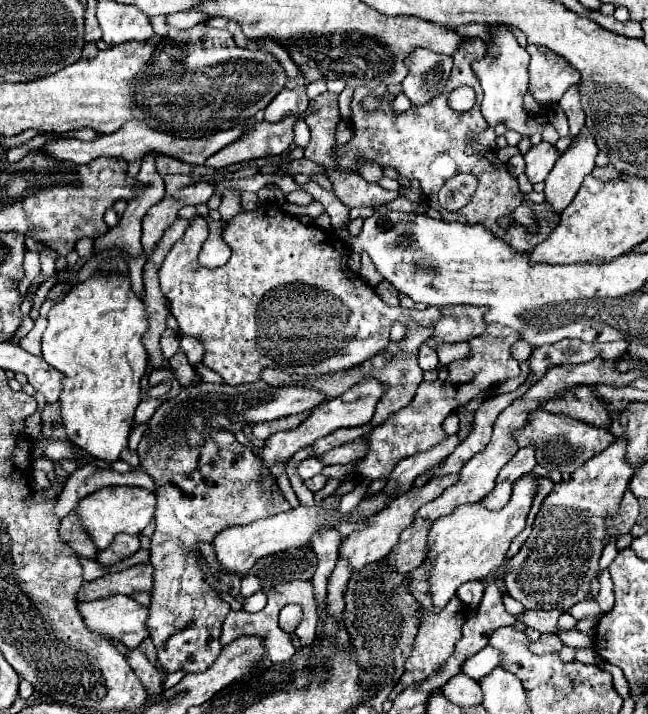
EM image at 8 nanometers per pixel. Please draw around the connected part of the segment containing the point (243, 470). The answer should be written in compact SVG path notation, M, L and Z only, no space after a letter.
M224 429L212 431L202 449L158 445L158 441L142 437L136 453L140 467L156 483L156 531L150 545L154 589L146 625L158 651L158 667L164 673L200 673L216 661L222 649L220 633L230 605L204 583L204 573L194 557L198 541L210 543L226 527L266 519L292 507L258 457Z

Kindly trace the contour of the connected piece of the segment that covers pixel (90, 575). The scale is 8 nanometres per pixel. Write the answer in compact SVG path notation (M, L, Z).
M80 559L82 567L84 567L84 579L90 581L90 579L96 579L96 577L102 577L102 575L108 575L108 567L100 565L98 561L90 561L90 559Z

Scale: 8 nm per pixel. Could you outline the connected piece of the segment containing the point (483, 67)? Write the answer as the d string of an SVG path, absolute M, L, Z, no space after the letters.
M492 25L488 33L490 33L490 39L486 41L486 55L472 63L472 69L484 89L482 115L486 117L490 127L504 121L508 129L512 129L520 135L530 137L535 133L542 133L546 125L550 125L550 123L536 122L522 107L522 97L528 89L528 51L518 45L518 41L508 25Z

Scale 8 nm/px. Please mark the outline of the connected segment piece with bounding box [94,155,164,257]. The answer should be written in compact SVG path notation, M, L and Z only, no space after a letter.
M146 155L142 159L142 167L140 167L140 173L136 177L136 181L140 183L146 183L146 187L132 199L128 201L128 207L120 219L120 223L116 227L112 227L108 233L104 233L102 237L94 239L94 255L100 255L104 251L110 251L110 249L120 249L122 253L130 255L130 257L140 257L142 255L142 245L140 245L140 235L142 235L142 217L146 215L146 211L158 203L162 197L164 197L164 181L162 181L162 175L158 175L156 171L156 155Z

